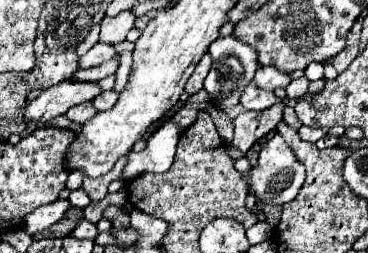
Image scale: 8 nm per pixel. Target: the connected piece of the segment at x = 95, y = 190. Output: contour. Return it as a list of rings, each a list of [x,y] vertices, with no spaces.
[[[121,156],[121,158],[117,160],[117,164],[113,166],[111,172],[107,172],[107,174],[103,174],[103,176],[99,176],[99,178],[85,178],[85,180],[83,180],[83,186],[81,186],[81,188],[87,192],[87,196],[89,196],[93,202],[101,200],[101,198],[107,194],[109,182],[121,178],[121,170],[123,170],[125,162],[127,162],[127,156]]]

